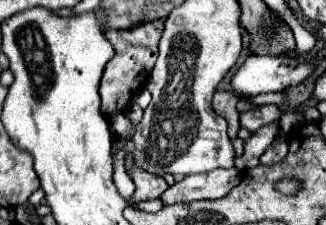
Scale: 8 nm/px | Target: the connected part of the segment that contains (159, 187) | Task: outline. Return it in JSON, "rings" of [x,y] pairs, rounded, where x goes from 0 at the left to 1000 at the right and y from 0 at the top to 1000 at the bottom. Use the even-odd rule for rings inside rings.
{"rings":[[[393,618],[387,644],[380,644],[380,742],[387,742],[393,778],[405,787],[405,804],[417,822],[417,858],[393,902],[448,893],[448,884],[485,884],[515,840],[515,813],[503,804],[503,787],[460,778],[454,760],[436,760],[429,742],[417,742],[405,671],[411,671],[411,636],[405,636],[405,618]]]}

